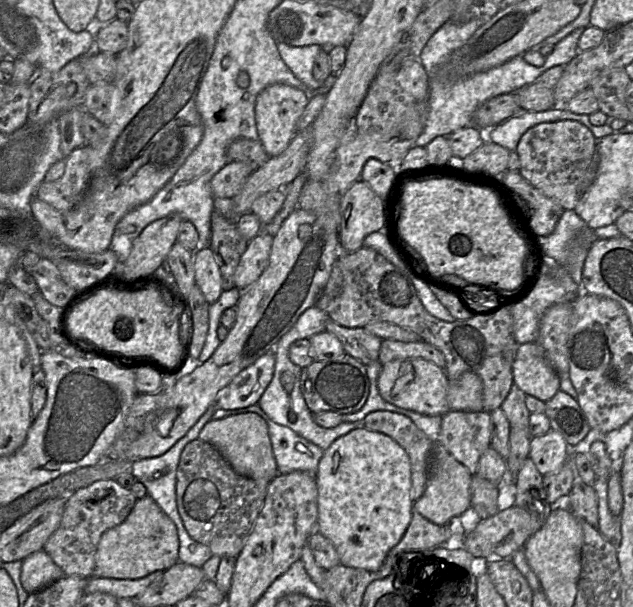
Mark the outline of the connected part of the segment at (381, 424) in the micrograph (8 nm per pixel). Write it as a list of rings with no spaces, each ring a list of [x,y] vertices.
[[[391,411],[370,412],[362,426],[390,436],[406,451],[411,467],[411,497],[417,501],[425,491],[433,442],[410,418]]]

